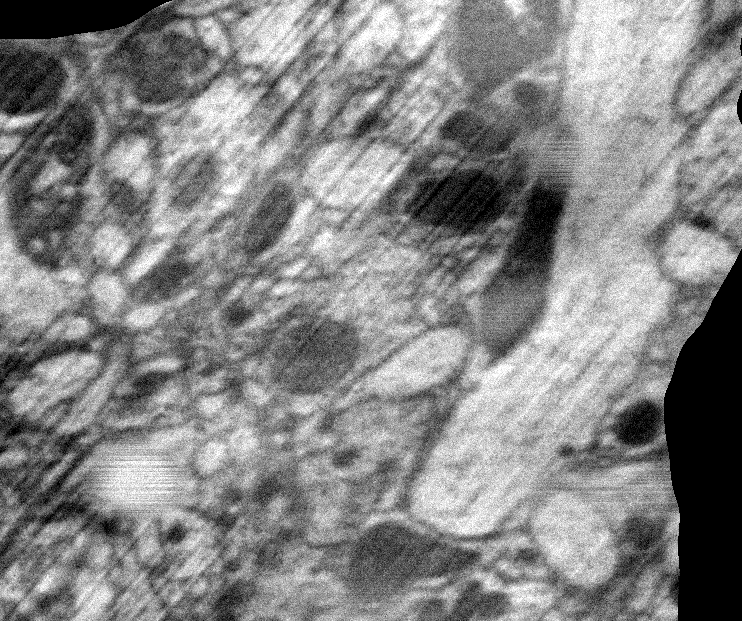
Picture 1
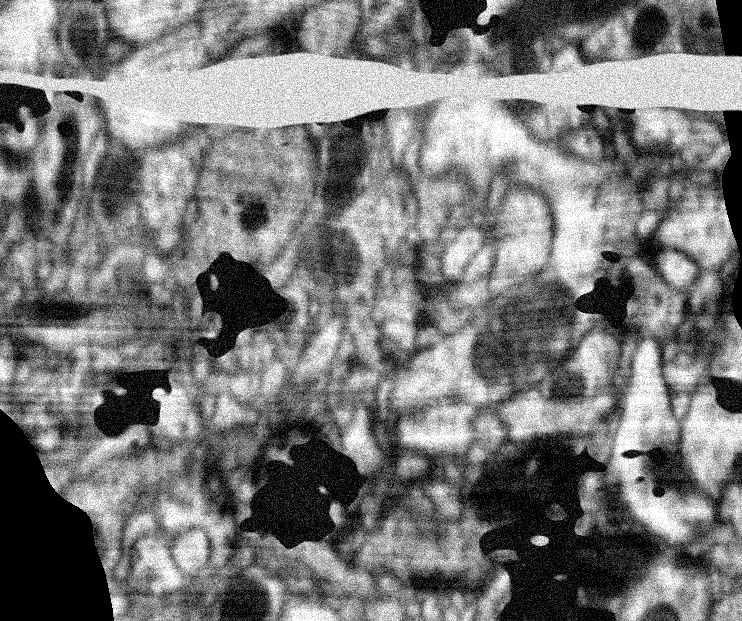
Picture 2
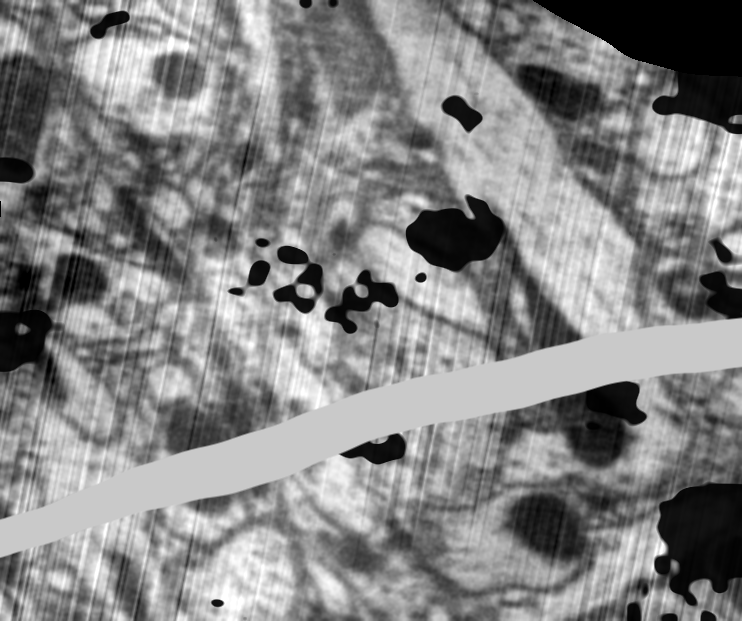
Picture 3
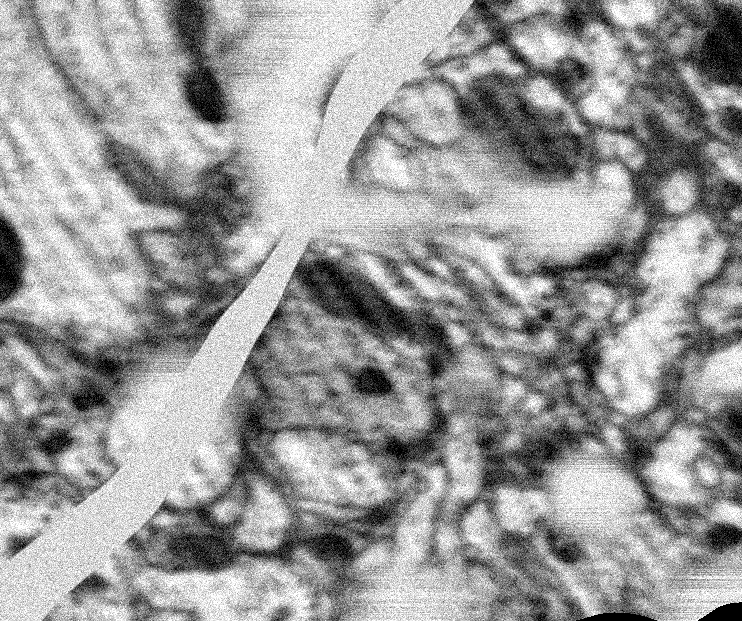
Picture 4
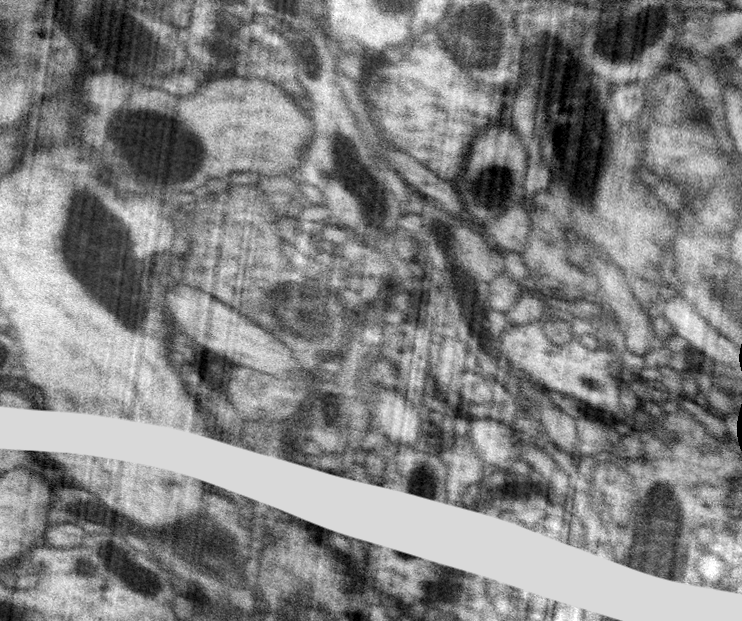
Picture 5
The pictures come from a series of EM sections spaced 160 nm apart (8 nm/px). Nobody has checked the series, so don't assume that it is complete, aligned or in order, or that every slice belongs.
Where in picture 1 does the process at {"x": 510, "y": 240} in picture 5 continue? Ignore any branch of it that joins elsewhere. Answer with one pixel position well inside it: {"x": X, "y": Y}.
{"x": 109, "y": 244}

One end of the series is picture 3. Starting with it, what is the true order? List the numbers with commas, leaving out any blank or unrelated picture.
3, 5, 1, 2, 4

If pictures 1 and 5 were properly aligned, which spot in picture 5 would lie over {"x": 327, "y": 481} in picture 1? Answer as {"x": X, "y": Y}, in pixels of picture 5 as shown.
{"x": 278, "y": 431}

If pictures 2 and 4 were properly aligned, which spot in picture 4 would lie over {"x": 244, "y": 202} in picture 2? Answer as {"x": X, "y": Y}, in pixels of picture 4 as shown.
{"x": 354, "y": 394}

